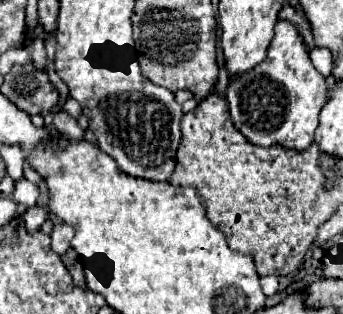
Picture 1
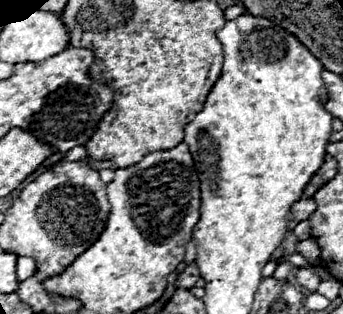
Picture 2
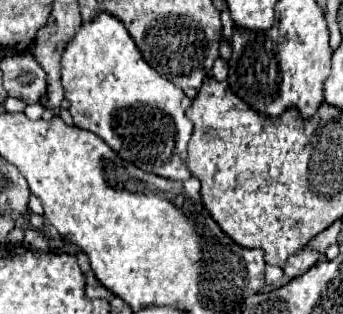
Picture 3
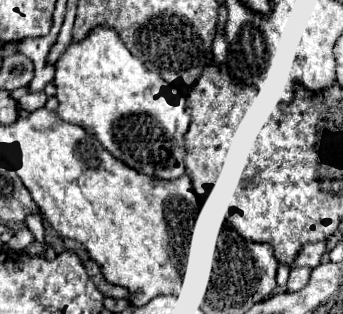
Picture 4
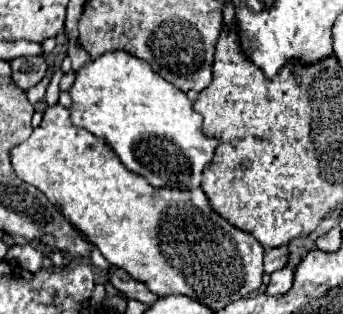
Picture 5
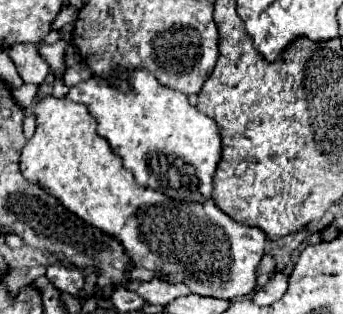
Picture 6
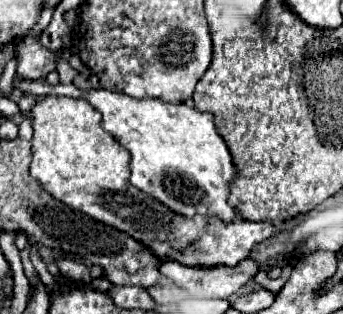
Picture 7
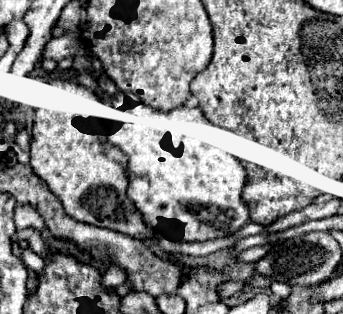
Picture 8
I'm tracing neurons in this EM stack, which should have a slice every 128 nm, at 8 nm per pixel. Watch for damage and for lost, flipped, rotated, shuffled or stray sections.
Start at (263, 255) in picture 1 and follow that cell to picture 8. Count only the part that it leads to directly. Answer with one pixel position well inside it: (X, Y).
(301, 87)

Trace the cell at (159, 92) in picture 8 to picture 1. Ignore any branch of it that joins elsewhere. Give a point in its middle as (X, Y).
(174, 26)

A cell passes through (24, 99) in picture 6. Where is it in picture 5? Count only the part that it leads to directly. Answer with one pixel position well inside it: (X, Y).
(36, 94)

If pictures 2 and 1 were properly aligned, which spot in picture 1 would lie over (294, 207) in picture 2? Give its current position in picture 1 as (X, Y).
(68, 239)

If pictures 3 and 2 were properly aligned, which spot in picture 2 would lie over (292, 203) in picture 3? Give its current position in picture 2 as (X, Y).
(153, 29)

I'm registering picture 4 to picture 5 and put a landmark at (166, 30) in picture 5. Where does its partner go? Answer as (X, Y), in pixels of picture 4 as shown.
(158, 26)

